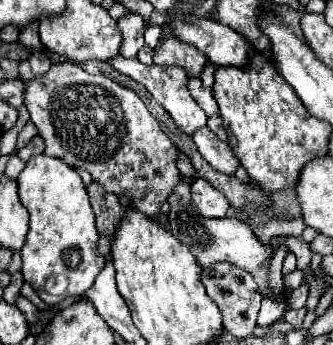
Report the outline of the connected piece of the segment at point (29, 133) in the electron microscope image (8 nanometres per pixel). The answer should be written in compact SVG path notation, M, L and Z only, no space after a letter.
M29 120L18 135L16 148L19 150L38 134L36 126Z

